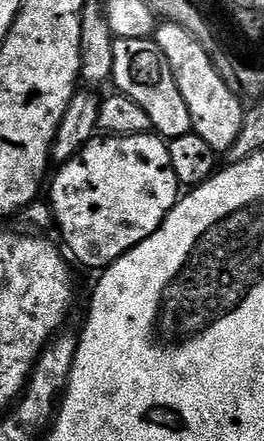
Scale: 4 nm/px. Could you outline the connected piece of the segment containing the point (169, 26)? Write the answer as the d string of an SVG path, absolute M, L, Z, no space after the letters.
M170 20L158 23L155 39L167 58L167 66L171 66L171 74L175 74L175 82L179 82L179 94L183 94L183 102L187 102L187 110L191 110L192 132L199 134L203 142L208 142L211 150L219 154L228 153L229 148L235 146L235 138L239 138L239 130L245 121L247 108L241 105L242 97L232 92L223 78L219 78L207 50L203 50L203 46L199 46L183 26Z

